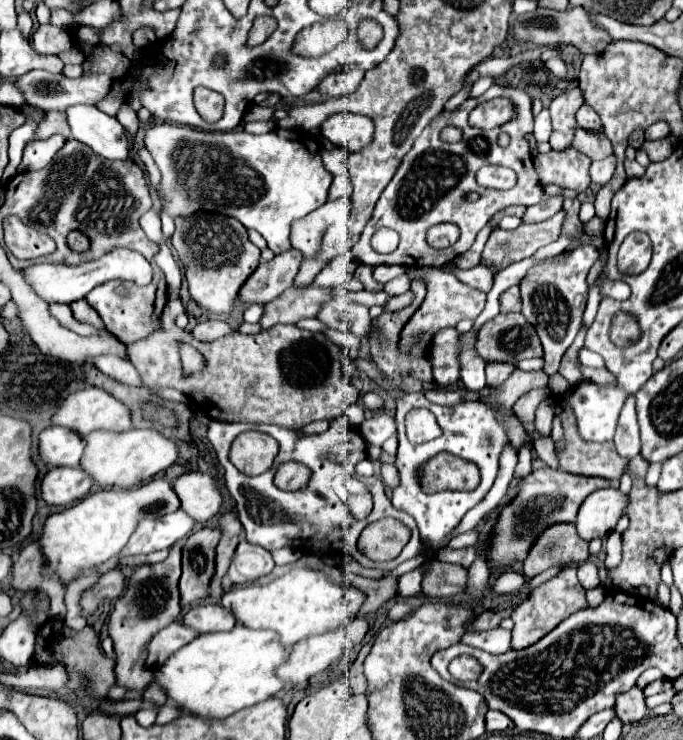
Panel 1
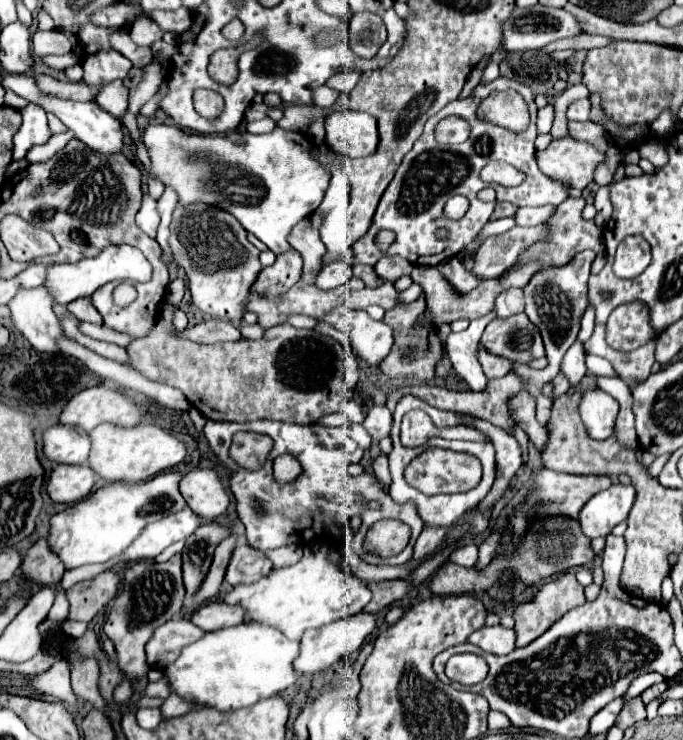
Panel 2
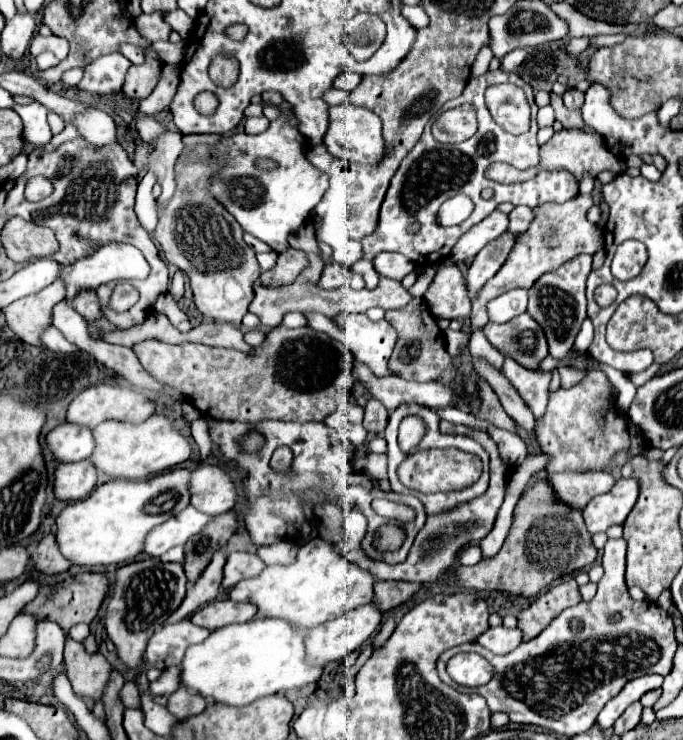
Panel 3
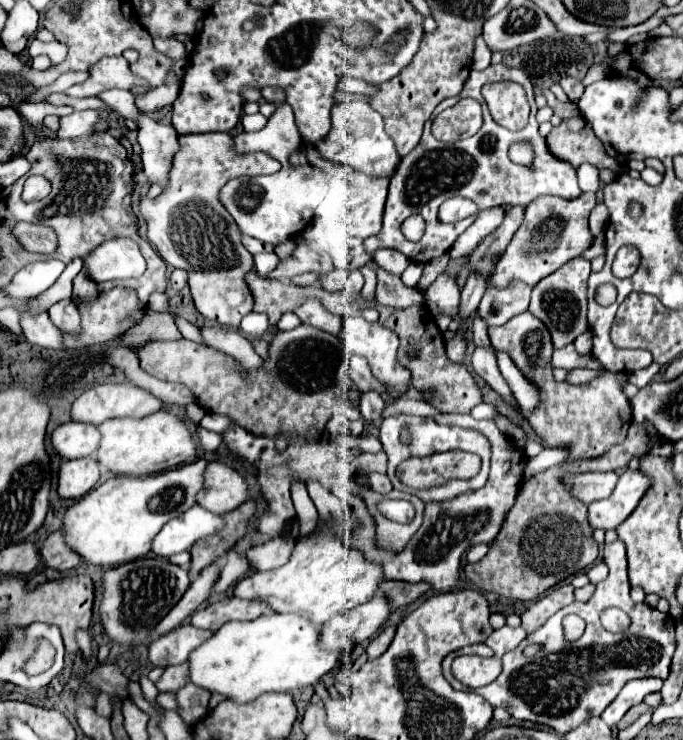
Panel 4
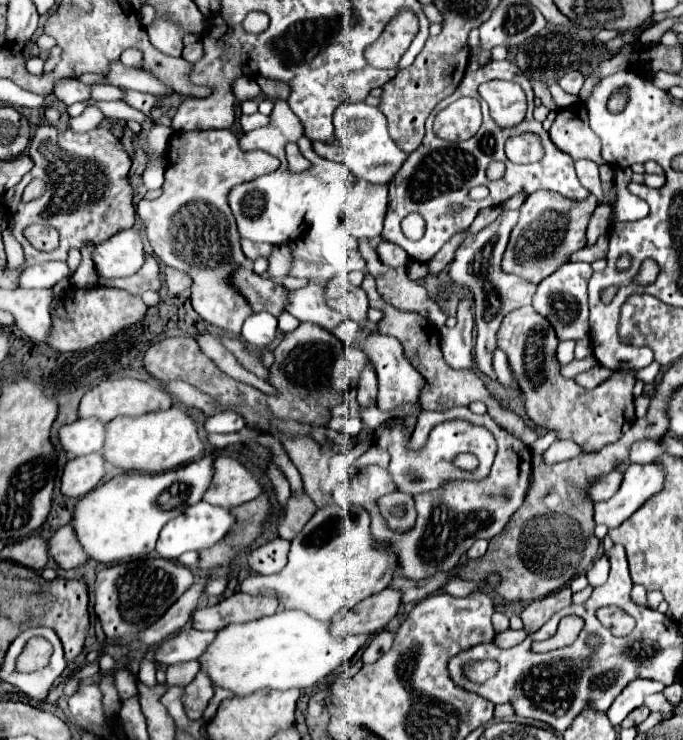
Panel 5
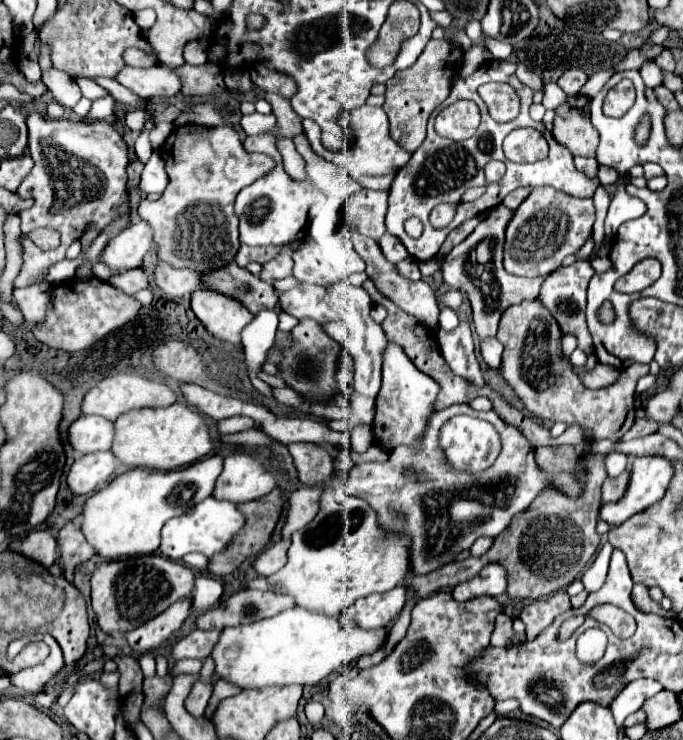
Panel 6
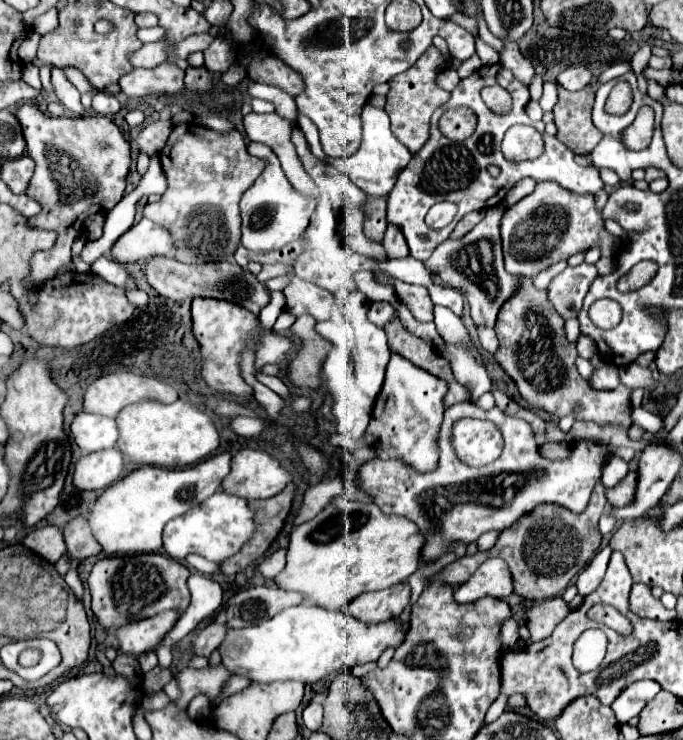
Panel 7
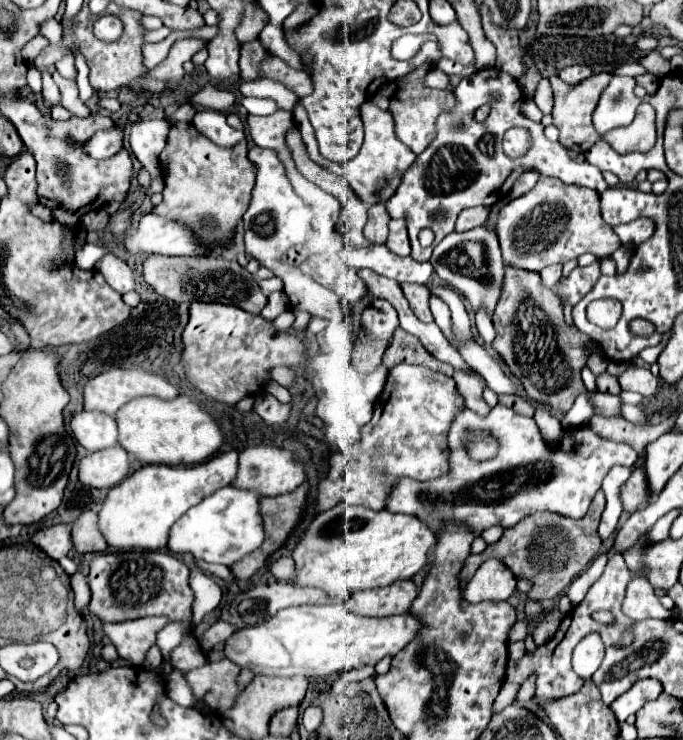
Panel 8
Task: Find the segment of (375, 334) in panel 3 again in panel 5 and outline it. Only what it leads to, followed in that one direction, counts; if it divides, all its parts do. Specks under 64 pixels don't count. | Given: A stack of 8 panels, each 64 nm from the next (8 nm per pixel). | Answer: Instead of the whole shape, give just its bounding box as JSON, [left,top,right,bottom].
[336,322,426,412]

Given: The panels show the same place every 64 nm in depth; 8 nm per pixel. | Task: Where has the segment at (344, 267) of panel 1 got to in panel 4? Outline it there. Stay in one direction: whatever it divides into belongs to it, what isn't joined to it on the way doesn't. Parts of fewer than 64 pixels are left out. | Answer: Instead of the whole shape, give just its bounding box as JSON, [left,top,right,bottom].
[322,270,348,292]

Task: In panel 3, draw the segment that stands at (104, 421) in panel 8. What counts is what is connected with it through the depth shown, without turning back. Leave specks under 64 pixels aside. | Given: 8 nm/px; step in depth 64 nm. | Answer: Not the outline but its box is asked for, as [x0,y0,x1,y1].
[46,424,94,462]

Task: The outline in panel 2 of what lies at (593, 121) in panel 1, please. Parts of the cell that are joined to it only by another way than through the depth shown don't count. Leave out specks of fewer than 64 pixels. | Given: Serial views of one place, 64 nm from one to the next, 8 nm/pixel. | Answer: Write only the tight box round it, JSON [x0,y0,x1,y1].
[566,98,588,120]

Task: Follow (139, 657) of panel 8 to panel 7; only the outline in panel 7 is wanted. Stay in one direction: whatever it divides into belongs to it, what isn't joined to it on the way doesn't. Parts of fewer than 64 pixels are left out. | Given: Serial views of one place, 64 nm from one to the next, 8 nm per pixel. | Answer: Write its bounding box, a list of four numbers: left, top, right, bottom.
[114,612,178,656]

